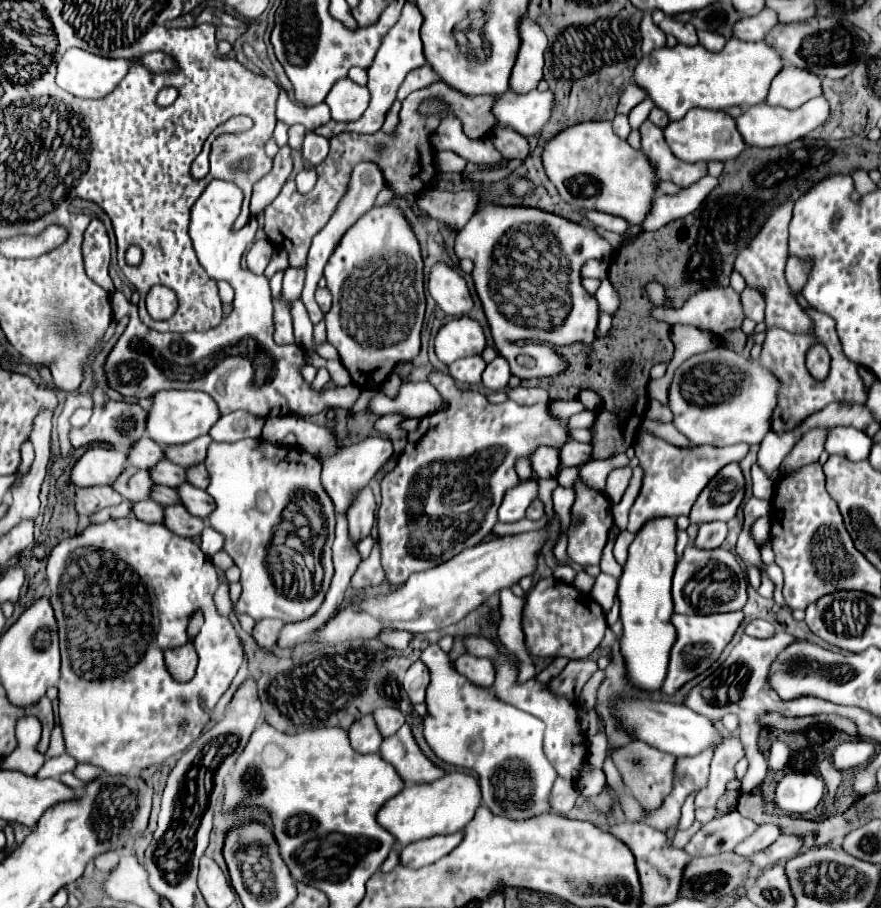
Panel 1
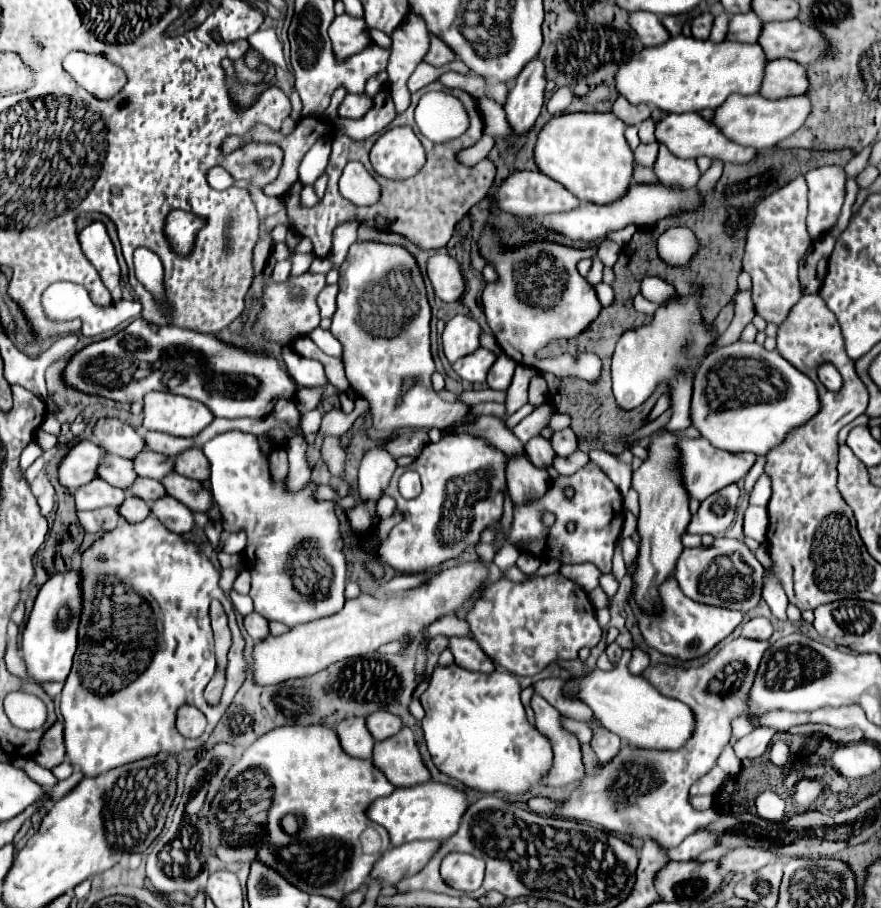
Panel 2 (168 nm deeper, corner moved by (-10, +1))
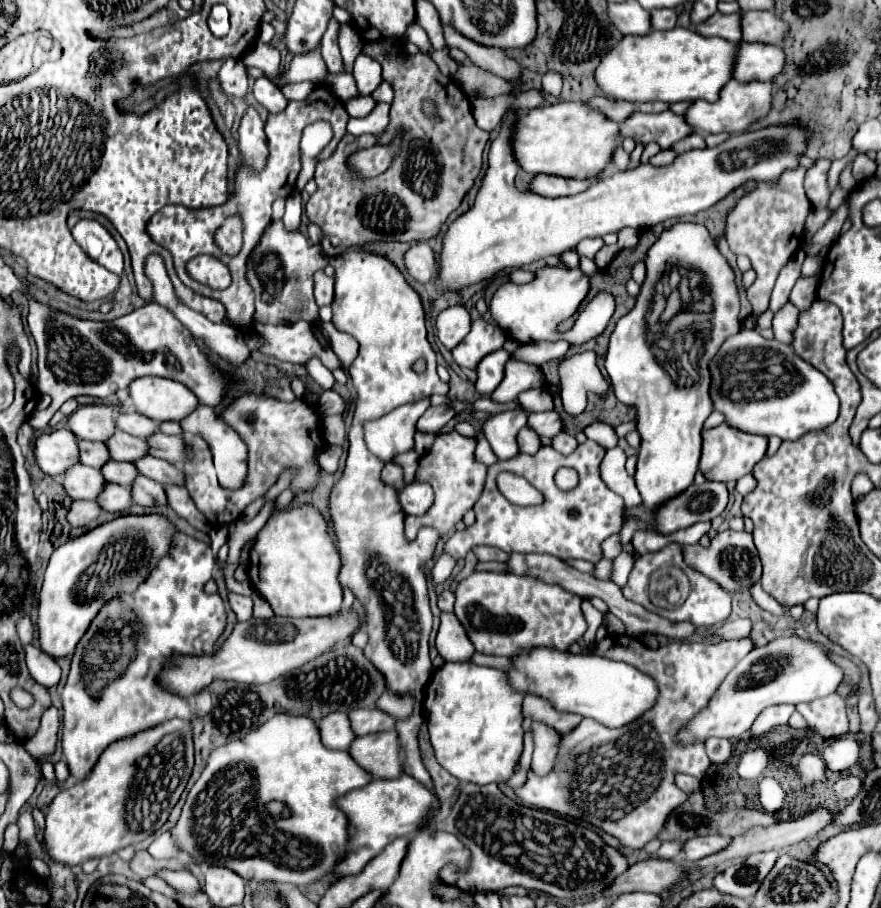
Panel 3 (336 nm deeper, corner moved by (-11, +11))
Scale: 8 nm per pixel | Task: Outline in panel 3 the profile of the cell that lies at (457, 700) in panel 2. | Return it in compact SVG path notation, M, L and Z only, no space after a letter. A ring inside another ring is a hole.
M446 662L442 668L434 670L422 700L422 712L428 722L430 742L440 766L462 782L472 784L508 782L508 778L516 770L516 764L524 748L524 728L522 728L524 716L520 712L522 700L524 694L516 692L508 680L508 674L498 668L478 666L474 662Z

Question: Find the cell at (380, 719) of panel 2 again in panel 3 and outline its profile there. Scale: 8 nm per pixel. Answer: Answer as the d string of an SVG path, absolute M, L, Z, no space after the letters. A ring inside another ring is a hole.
M358 708L350 712L352 730L356 736L366 736L380 730L392 730L396 720L378 708Z

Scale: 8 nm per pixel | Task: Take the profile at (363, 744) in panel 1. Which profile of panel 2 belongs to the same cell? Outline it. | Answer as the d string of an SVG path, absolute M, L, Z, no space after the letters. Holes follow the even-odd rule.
M347 718L337 724L335 732L345 754L355 758L371 758L375 740L371 738L371 734L367 734L365 718Z

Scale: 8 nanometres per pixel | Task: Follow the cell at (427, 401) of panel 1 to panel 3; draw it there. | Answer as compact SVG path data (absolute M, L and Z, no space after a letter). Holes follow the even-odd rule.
M532 388L524 390L518 394L518 402L528 410L528 412L544 412L544 410L554 410L554 402L550 392L544 388Z

